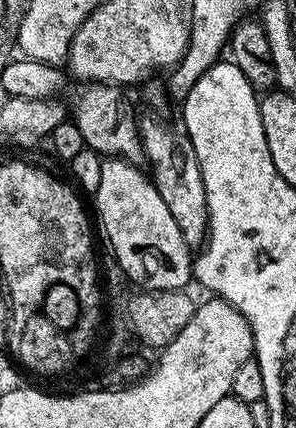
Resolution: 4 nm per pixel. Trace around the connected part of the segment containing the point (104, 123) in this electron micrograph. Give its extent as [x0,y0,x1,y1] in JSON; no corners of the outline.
[71,82,142,164]

